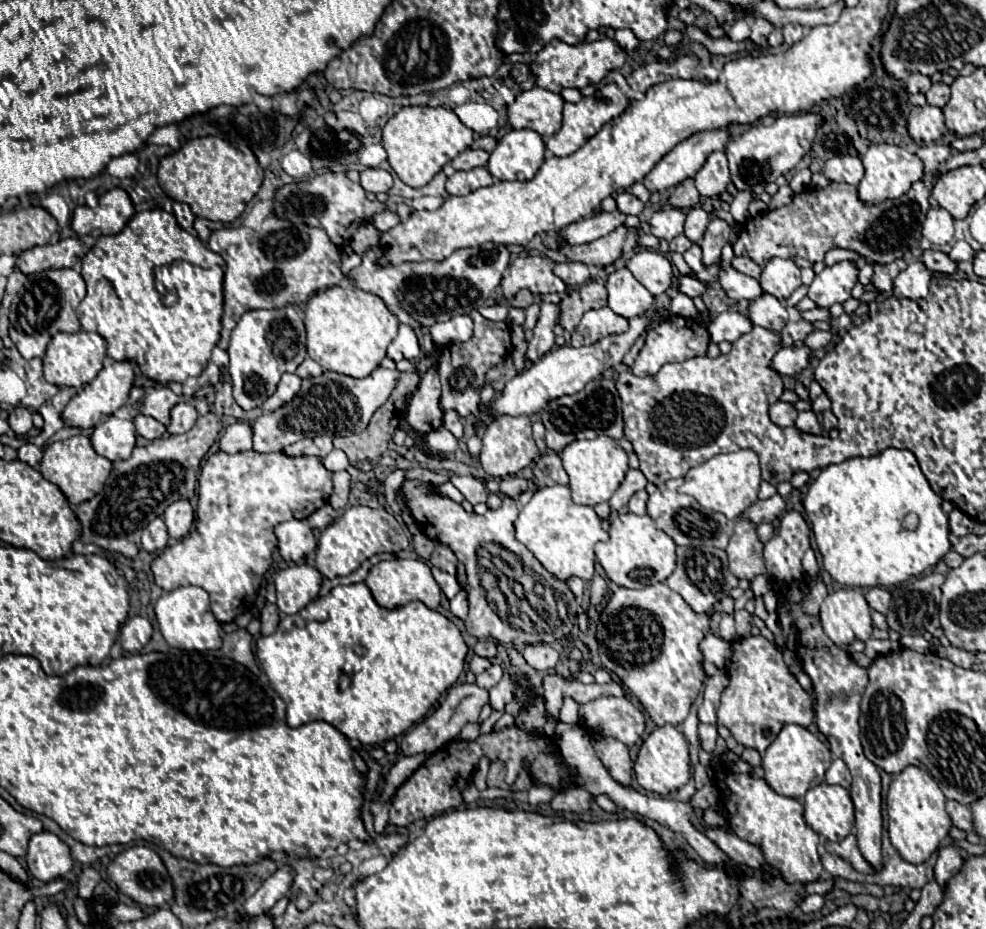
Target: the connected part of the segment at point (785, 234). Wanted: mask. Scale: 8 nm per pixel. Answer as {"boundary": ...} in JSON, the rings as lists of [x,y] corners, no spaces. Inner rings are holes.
{"boundary":[[[934,179],[930,183],[920,181],[904,197],[884,201],[876,207],[866,207],[860,203],[856,187],[848,183],[830,183],[826,189],[808,189],[794,195],[792,203],[748,219],[732,245],[734,255],[750,257],[760,267],[764,267],[770,257],[780,257],[792,259],[799,268],[806,268],[822,259],[832,247],[842,247],[864,255],[870,265],[890,263],[918,245],[922,237],[920,223],[930,209],[928,195],[932,185]],[[804,253],[806,259],[798,259],[804,257]]]}

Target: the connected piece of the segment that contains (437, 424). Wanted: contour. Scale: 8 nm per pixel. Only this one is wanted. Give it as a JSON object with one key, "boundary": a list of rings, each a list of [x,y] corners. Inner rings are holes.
{"boundary":[[[428,369],[420,375],[418,389],[412,393],[408,401],[406,421],[418,433],[430,433],[442,427],[440,379],[436,369]]]}

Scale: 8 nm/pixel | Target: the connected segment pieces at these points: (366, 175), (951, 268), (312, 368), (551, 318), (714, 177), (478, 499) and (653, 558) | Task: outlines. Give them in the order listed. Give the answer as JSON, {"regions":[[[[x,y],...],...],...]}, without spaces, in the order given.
{"regions":[[[[364,169],[360,173],[360,185],[368,193],[386,193],[392,187],[392,175],[384,169]]],[[[928,249],[922,253],[922,263],[930,269],[930,271],[938,271],[938,273],[954,273],[956,271],[956,263],[942,251],[934,251],[934,249]]],[[[306,357],[306,359],[298,365],[296,375],[302,377],[302,379],[306,379],[306,377],[320,377],[320,375],[322,375],[322,367],[320,367],[316,361],[312,361],[310,357]]],[[[542,303],[540,307],[542,307],[542,315],[540,315],[536,327],[534,327],[534,337],[528,341],[528,351],[524,355],[528,363],[538,361],[554,345],[552,327],[554,327],[554,323],[558,323],[560,311],[556,311],[556,305],[554,303]]],[[[714,151],[708,155],[702,169],[694,175],[694,185],[700,197],[714,197],[724,193],[726,185],[730,183],[730,171],[724,151]]],[[[452,475],[450,481],[452,481],[454,487],[458,487],[458,489],[462,491],[462,495],[464,495],[472,505],[476,505],[476,503],[484,503],[484,501],[488,499],[488,491],[486,491],[486,487],[484,487],[478,479],[474,479],[472,475],[468,475],[468,477]]],[[[618,515],[610,527],[610,539],[606,543],[596,543],[596,559],[604,567],[610,581],[628,589],[640,589],[646,585],[662,583],[676,567],[676,543],[656,527],[654,519],[648,515]]]]}

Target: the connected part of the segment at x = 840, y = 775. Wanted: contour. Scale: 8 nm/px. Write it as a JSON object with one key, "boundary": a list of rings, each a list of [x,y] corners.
{"boundary":[[[834,759],[826,771],[826,781],[830,785],[842,785],[844,789],[850,789],[852,785],[852,775],[842,759]]]}

